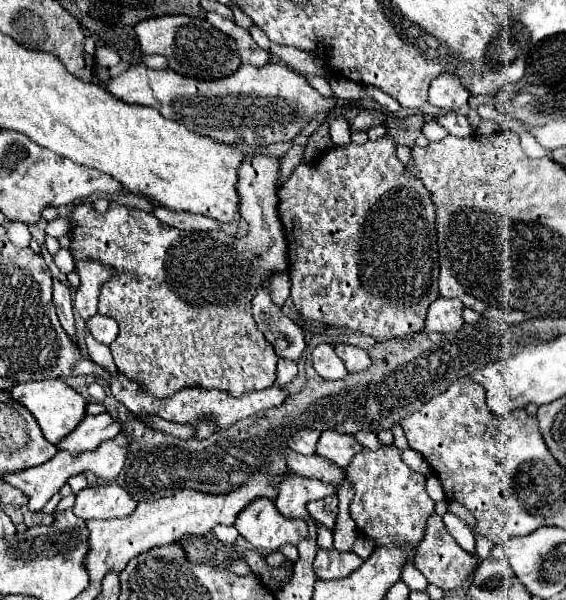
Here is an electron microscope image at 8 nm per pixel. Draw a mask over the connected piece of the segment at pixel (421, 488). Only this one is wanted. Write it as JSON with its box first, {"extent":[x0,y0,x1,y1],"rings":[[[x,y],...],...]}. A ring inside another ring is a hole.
{"extent":[346,446,434,546],"rings":[[[382,446],[378,450],[362,450],[354,456],[346,468],[354,482],[354,500],[350,504],[350,516],[364,536],[376,540],[378,546],[388,544],[418,544],[426,534],[426,522],[434,514],[434,502],[426,492],[426,478],[420,472],[410,470],[402,462],[402,450]]]}

